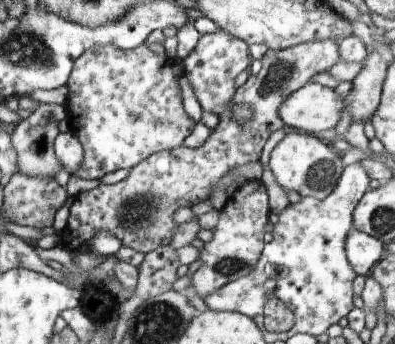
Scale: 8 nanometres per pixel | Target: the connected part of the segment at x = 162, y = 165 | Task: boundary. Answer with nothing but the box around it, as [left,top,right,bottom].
[60,40,340,257]

